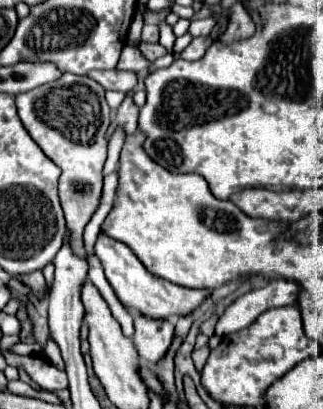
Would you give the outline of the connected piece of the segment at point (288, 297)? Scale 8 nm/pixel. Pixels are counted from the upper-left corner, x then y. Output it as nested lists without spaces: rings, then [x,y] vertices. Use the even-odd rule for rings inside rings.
[[[271,279],[265,287],[253,289],[249,293],[241,295],[233,305],[229,305],[215,327],[215,335],[225,337],[231,333],[237,333],[237,331],[249,327],[261,313],[265,313],[269,309],[295,305],[297,295],[299,295],[297,281]]]

